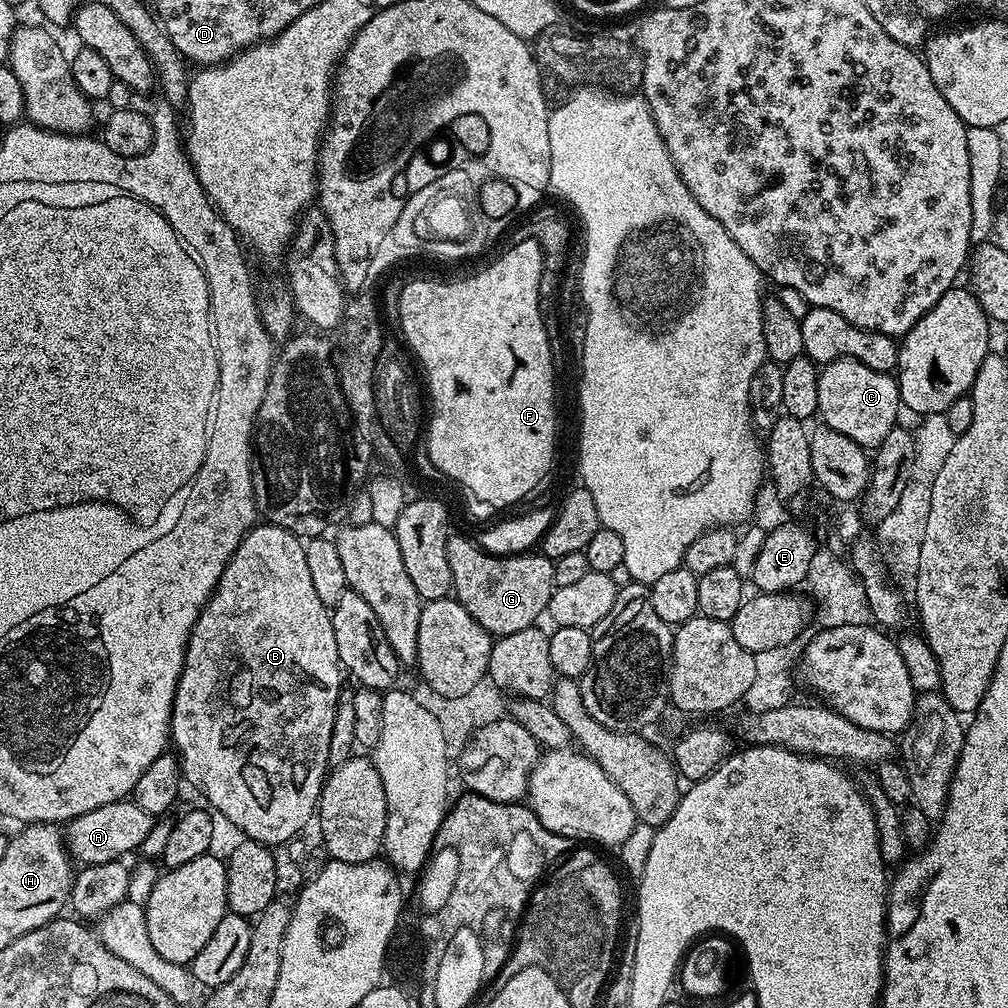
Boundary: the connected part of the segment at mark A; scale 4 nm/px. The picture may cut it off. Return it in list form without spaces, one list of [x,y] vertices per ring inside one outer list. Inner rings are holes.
[[[131,800],[107,803],[86,814],[67,821],[64,828],[65,847],[72,858],[81,865],[102,865],[104,862],[127,857],[127,853],[137,851],[155,824],[155,817],[142,810]]]

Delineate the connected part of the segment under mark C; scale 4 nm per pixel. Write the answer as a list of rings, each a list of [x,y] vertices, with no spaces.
[[[835,360],[819,369],[818,416],[827,427],[846,434],[858,442],[865,450],[875,450],[892,428],[897,427],[896,415],[902,412],[900,385],[895,375],[870,370],[857,360]]]

